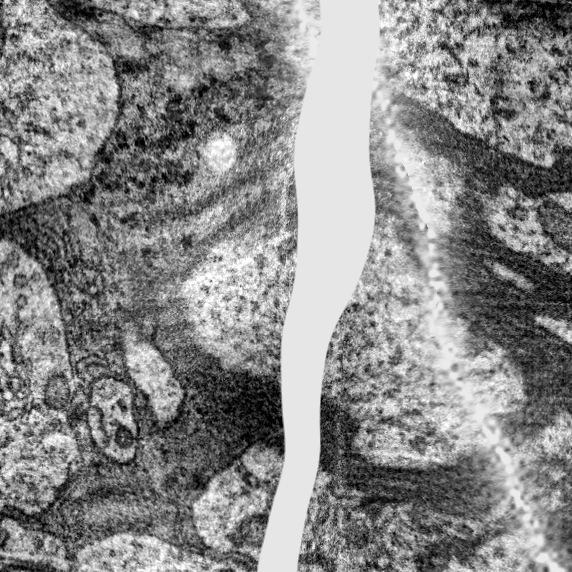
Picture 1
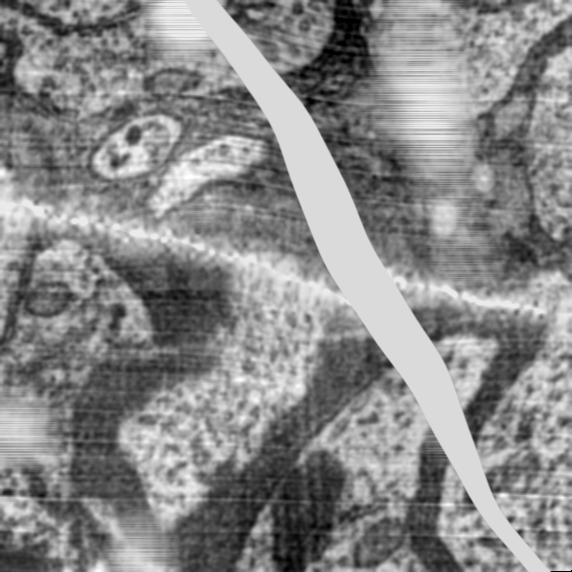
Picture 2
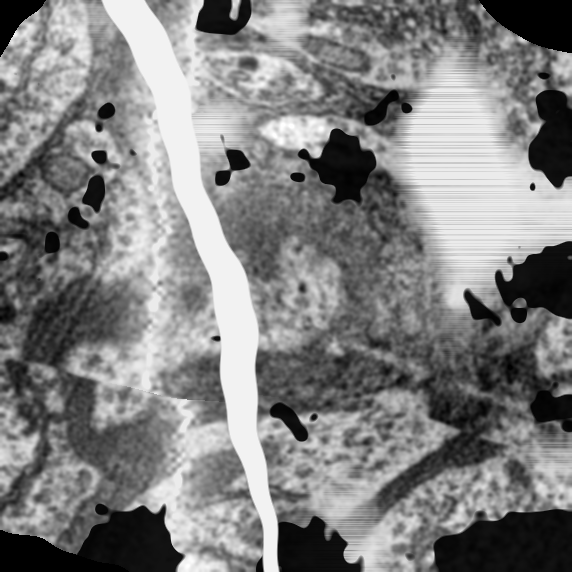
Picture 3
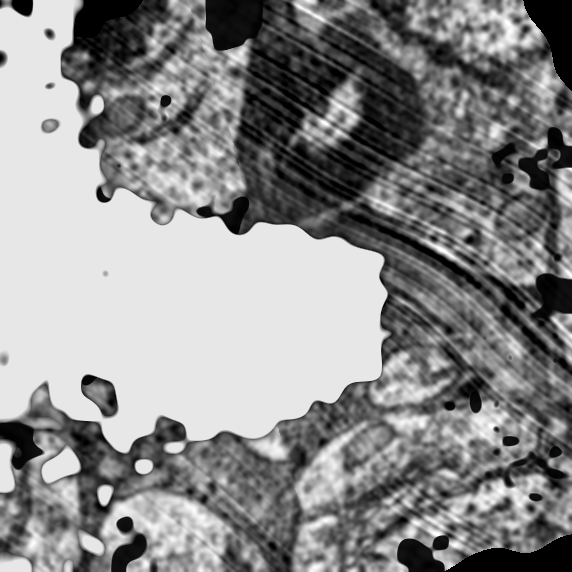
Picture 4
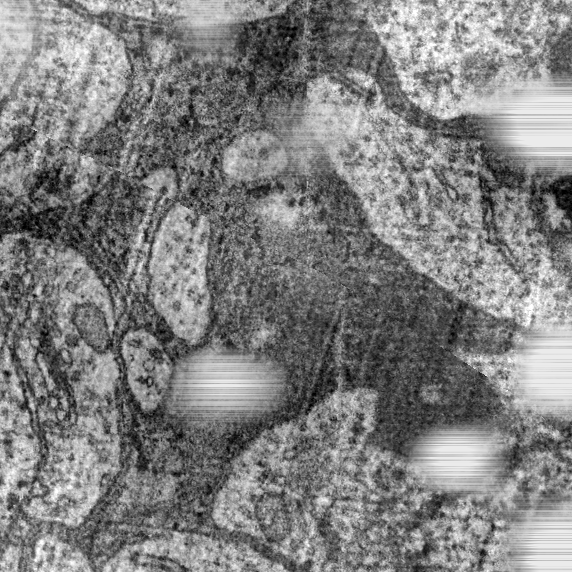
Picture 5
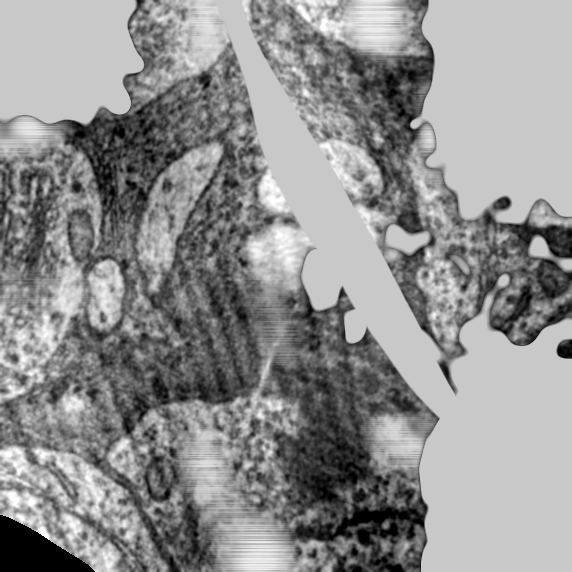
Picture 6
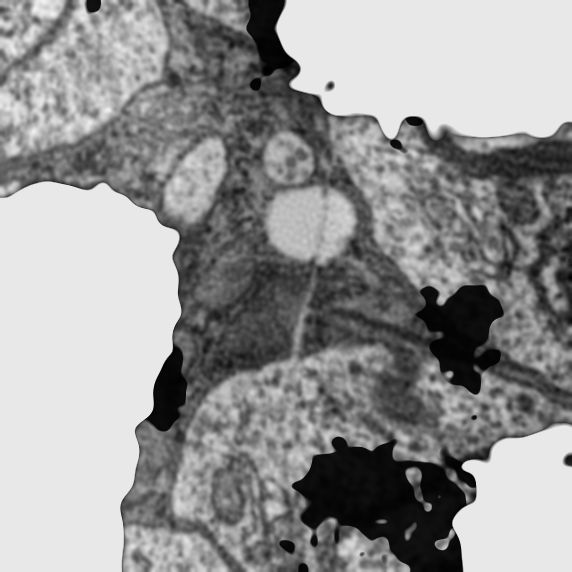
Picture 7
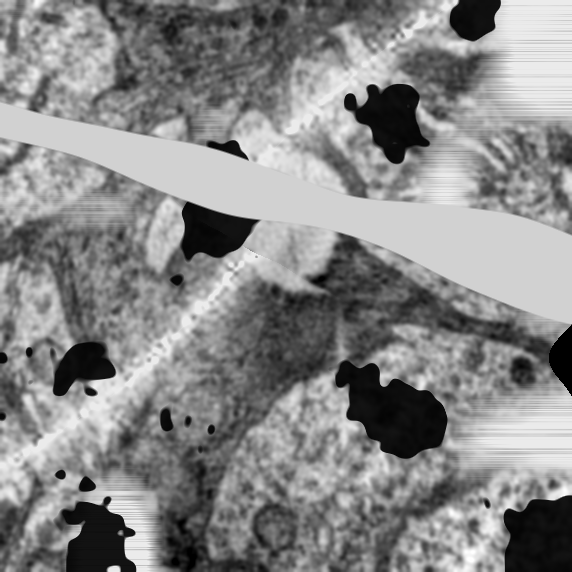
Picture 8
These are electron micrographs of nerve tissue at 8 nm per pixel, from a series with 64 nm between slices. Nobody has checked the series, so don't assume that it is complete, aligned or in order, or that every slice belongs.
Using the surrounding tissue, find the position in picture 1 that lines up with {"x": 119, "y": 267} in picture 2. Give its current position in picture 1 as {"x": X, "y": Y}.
{"x": 225, "y": 455}

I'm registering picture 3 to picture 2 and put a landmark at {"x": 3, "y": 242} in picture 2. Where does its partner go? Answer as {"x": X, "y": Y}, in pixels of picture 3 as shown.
{"x": 45, "y": 97}

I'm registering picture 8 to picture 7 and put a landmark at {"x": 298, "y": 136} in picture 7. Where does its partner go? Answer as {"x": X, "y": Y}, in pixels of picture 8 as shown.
{"x": 263, "y": 118}

